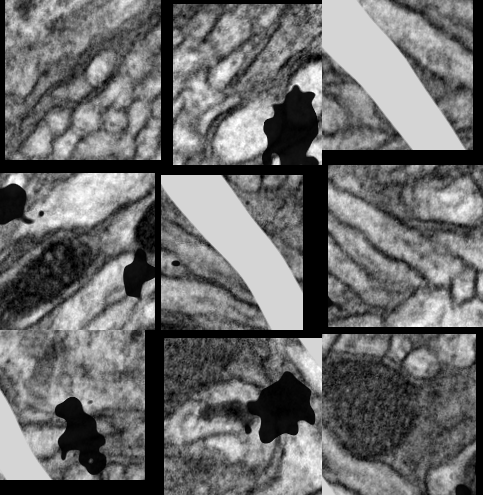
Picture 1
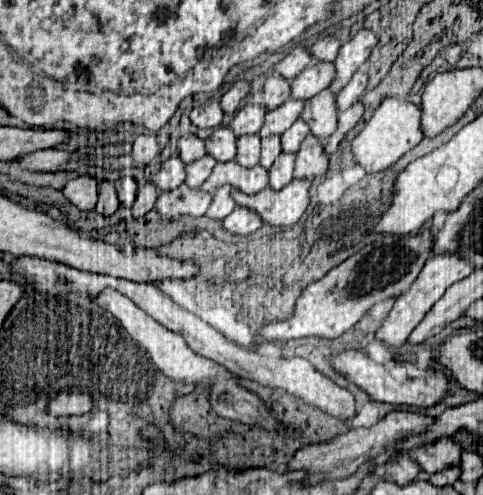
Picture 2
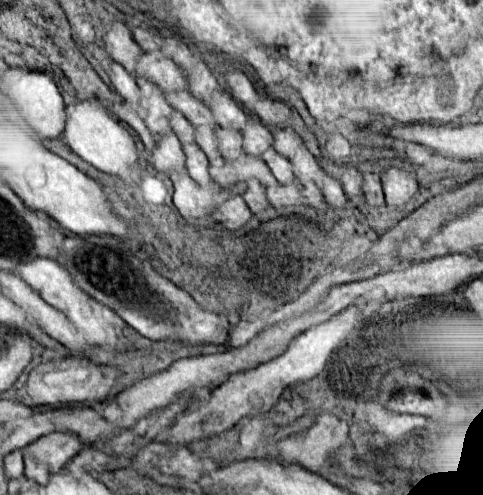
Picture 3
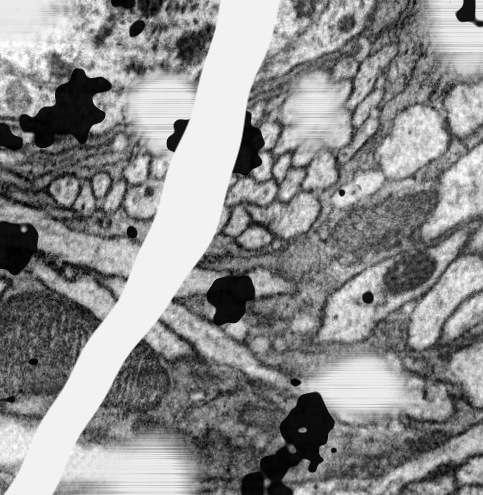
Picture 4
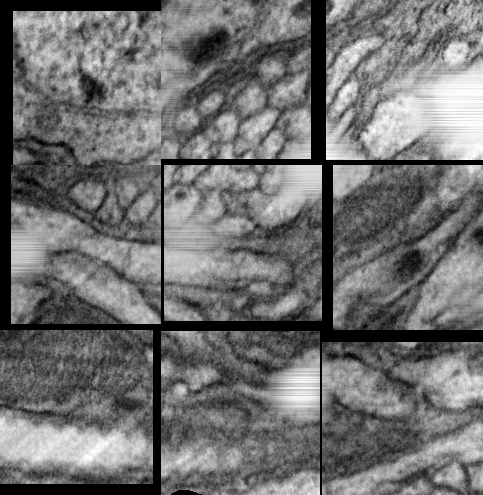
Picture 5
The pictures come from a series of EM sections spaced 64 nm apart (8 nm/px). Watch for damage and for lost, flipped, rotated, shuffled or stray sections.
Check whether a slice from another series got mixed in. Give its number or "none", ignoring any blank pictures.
none

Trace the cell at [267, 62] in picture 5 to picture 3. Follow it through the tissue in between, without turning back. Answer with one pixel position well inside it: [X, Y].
[172, 49]

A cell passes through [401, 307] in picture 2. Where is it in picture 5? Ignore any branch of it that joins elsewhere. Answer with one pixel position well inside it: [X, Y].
[466, 268]

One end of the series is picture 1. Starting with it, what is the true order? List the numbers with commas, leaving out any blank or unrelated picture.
1, 3, 2, 4, 5

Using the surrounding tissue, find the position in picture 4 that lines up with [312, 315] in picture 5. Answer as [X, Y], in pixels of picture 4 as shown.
[329, 334]

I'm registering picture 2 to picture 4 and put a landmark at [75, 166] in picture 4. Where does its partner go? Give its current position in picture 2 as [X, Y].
[92, 173]

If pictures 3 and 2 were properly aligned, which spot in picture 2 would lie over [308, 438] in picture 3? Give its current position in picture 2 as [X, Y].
[174, 438]

